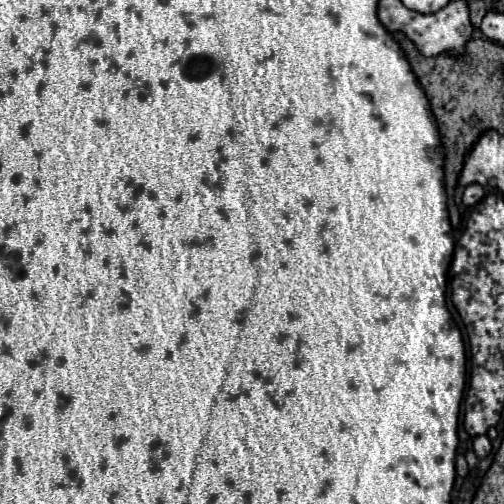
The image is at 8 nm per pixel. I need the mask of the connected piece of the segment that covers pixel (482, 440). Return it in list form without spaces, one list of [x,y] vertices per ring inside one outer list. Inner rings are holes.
[[[480,435],[474,439],[474,453],[478,457],[486,457],[490,453],[490,449],[492,449],[492,445],[490,445],[490,439],[486,435]]]

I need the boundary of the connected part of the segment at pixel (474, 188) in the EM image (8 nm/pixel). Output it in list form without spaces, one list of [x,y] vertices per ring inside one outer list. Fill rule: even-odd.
[[[478,183],[468,185],[466,191],[464,191],[464,203],[466,205],[476,205],[482,197],[484,197],[484,191],[482,191],[482,187]]]

